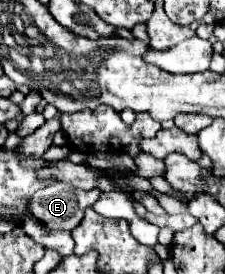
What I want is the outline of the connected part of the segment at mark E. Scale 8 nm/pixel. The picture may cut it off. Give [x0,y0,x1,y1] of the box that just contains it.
[30,183,100,231]

